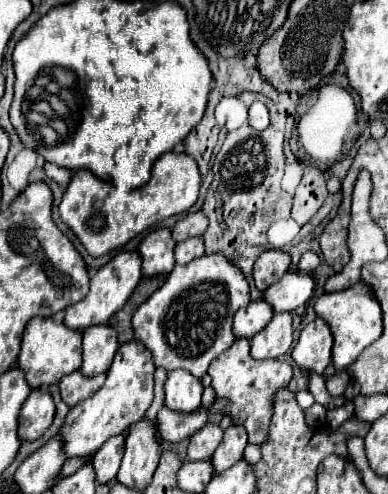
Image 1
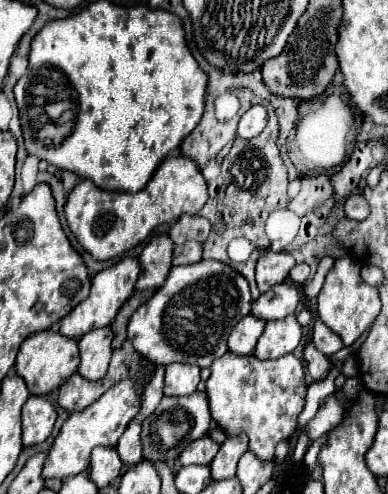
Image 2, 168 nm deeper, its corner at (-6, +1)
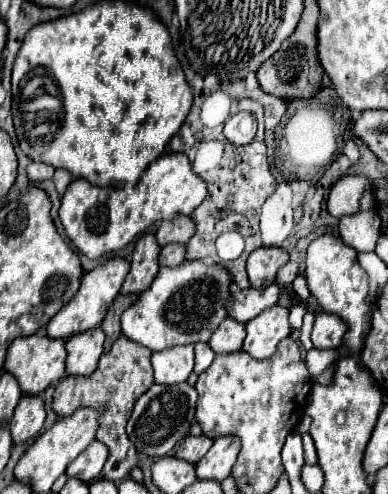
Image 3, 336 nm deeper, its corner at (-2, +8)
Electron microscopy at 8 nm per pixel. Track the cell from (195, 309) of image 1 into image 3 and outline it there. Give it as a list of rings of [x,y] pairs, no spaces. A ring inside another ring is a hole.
[[[184,260],[178,266],[162,266],[152,286],[122,314],[122,334],[152,352],[198,342],[208,344],[214,330],[228,318],[226,302],[232,296],[232,284],[234,278],[222,264]]]

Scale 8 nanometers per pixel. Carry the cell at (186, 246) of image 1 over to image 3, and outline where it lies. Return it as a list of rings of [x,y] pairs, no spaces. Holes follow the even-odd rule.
[[[168,244],[160,252],[160,264],[162,266],[178,266],[186,258],[186,246],[184,244]]]

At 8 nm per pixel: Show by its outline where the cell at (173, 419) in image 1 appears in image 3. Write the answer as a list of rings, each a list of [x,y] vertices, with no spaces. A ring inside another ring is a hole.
[[[186,382],[172,386],[152,384],[152,388],[136,400],[126,432],[140,454],[148,458],[162,458],[188,436],[190,424],[194,422],[194,412],[196,412],[196,390],[192,386],[188,386]]]

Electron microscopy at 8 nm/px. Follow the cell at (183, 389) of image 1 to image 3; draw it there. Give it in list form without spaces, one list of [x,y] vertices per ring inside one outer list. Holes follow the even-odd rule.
[[[194,346],[168,348],[152,354],[154,380],[158,384],[180,384],[192,374],[194,368]]]

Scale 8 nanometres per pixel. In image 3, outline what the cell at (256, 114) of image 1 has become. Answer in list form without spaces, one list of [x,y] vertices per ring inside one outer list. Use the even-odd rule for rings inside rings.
[[[252,112],[234,114],[226,126],[224,136],[230,144],[248,144],[256,134],[256,116]]]

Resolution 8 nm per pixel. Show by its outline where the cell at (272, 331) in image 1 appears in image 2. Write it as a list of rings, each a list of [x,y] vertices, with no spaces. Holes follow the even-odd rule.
[[[288,315],[280,321],[268,321],[264,333],[260,335],[254,355],[260,359],[278,359],[286,353],[292,353],[302,339],[302,327],[296,321],[296,315]]]

